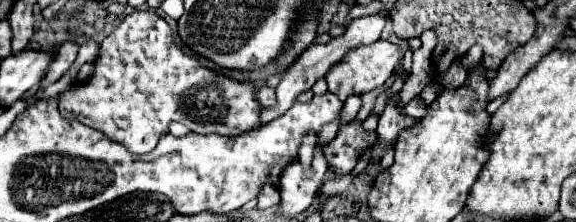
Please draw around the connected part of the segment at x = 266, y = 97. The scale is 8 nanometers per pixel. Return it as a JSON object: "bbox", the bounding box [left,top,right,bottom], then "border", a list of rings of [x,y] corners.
{"bbox":[256,86,274,108],"border":[[[262,86],[258,92],[256,92],[256,100],[260,104],[260,108],[268,108],[268,106],[274,106],[274,88],[268,88],[268,86]]]}

